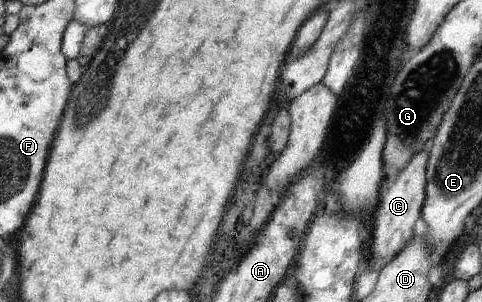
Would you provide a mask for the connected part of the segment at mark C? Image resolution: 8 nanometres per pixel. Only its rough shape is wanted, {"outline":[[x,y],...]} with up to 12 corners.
{"outline":[[426,147],[378,192],[371,258],[389,264],[419,229]]}

